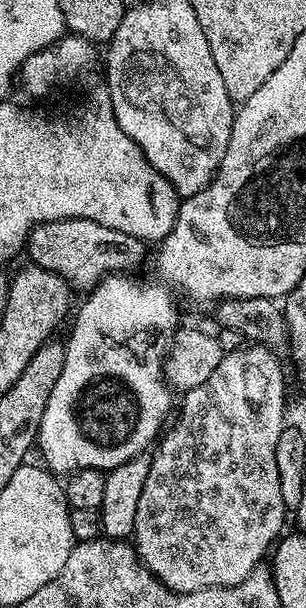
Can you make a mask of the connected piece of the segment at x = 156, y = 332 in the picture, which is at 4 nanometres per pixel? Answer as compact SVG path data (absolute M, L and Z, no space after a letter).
M128 272L106 275L97 286L87 291L85 298L88 299L81 304L80 311L77 312L76 319L72 322L72 335L66 338L66 345L64 347L66 360L62 364L62 372L58 375L58 380L50 392L50 398L46 400L46 410L42 412L42 420L36 432L35 441L38 450L40 446L41 456L44 457L42 459L43 465L57 476L67 475L75 469L85 470L86 468L94 468L95 470L107 472L118 468L122 464L129 462L132 458L141 457L145 453L144 449L148 445L150 445L149 447L153 445L153 442L165 427L166 421L164 422L164 417L167 416L168 409L172 406L172 397L174 397L173 391L166 385L164 377L165 339L177 329L178 323L176 321L179 320L180 314L176 311L176 298L172 295L170 287L159 286L156 282L147 282L144 278L132 277L136 276Z

